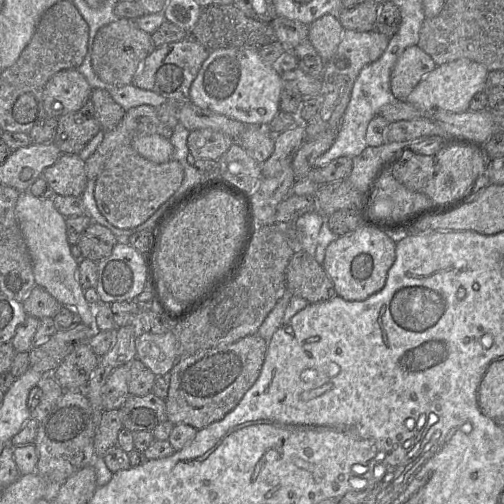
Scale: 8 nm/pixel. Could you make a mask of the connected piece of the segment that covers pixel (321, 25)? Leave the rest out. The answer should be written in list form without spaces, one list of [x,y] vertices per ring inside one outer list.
[[[326,14],[309,25],[308,39],[324,62],[336,53],[344,28],[337,15]]]

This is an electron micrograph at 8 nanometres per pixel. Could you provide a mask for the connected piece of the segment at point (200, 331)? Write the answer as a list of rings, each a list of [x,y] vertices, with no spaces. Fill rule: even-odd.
[[[272,224],[256,227],[237,278],[224,286],[200,310],[179,323],[175,323],[178,360],[257,334],[267,315],[286,291],[285,271],[293,254],[294,249],[281,226]]]

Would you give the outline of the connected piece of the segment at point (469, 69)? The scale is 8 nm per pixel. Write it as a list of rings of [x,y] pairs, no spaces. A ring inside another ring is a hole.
[[[461,58],[455,61],[437,65],[413,88],[406,100],[421,110],[442,109],[454,113],[465,112],[468,110],[471,98],[477,92],[486,90],[487,74],[488,70],[484,65],[467,58]]]

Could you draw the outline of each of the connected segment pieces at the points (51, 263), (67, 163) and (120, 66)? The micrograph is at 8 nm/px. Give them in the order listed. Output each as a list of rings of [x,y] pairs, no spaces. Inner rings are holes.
[[[29,191],[20,192],[15,215],[33,264],[35,284],[51,294],[60,305],[75,308],[81,323],[94,325],[94,308],[86,301],[78,279],[78,262],[71,254],[66,218],[54,206],[53,199],[39,199]]]
[[[61,154],[55,164],[43,170],[41,177],[61,196],[81,197],[88,182],[85,161],[75,154]]]
[[[117,18],[101,27],[95,37],[92,51],[92,68],[105,83],[121,87],[132,84],[144,60],[156,48],[151,34],[141,30],[134,20]]]

